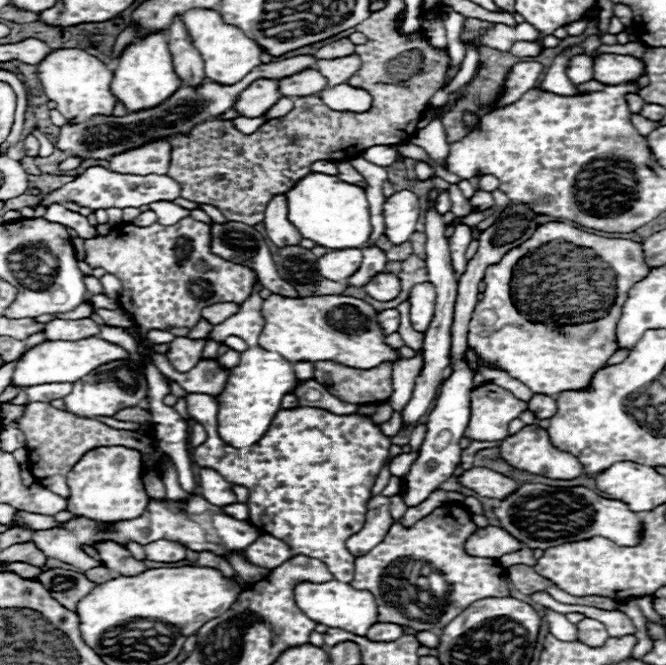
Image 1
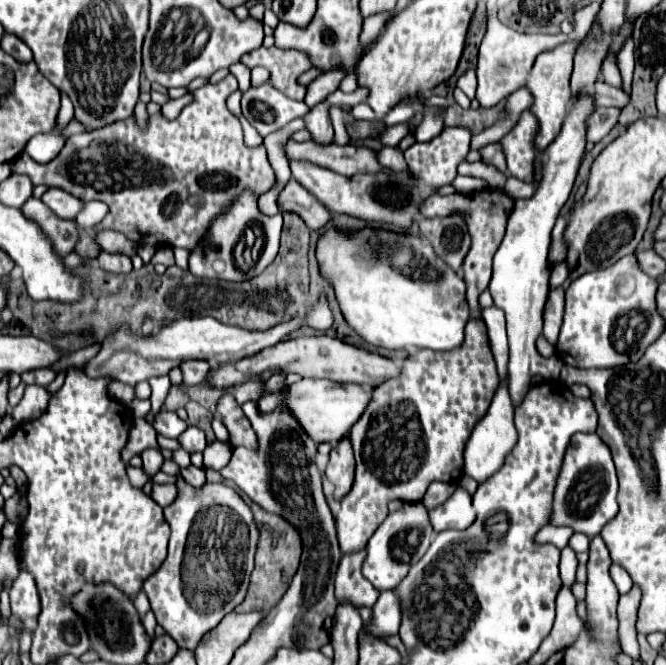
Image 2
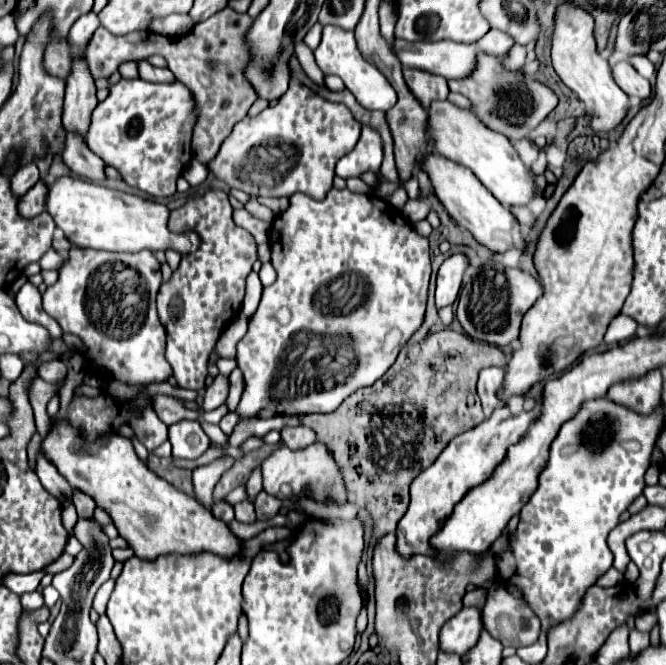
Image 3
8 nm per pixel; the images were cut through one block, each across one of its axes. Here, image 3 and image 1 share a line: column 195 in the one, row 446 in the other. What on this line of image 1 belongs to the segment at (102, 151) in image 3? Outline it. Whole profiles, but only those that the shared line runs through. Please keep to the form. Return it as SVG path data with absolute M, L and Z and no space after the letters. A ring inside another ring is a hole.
M100 446L86 452L80 462L66 474L66 484L70 488L68 512L74 516L84 516L96 522L122 522L144 514L148 508L148 494L142 484L142 454L126 446Z

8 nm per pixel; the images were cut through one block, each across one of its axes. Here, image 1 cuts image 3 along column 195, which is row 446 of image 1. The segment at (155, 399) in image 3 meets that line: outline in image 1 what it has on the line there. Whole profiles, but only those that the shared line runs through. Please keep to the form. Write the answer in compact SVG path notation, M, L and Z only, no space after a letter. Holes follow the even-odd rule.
M420 424L412 430L412 436L410 436L410 452L416 452L422 442L424 442L424 434L426 434L426 424Z

